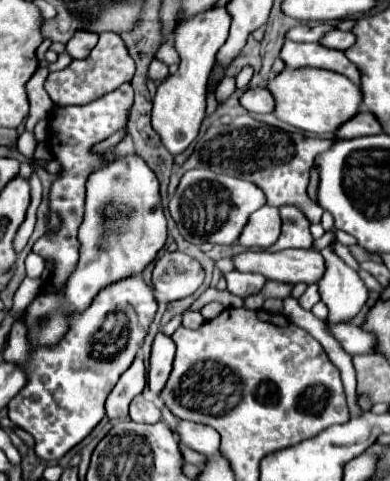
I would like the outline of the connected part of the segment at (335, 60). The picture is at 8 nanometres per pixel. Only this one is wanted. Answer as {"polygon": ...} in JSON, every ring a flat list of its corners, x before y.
{"polygon":[[287,40,279,56,289,68,303,68,303,66,325,68,325,70,339,72,347,76,355,86,361,86,361,76,359,76,357,66,349,62,345,52,341,50,333,50,321,44,299,44,299,42]]}

